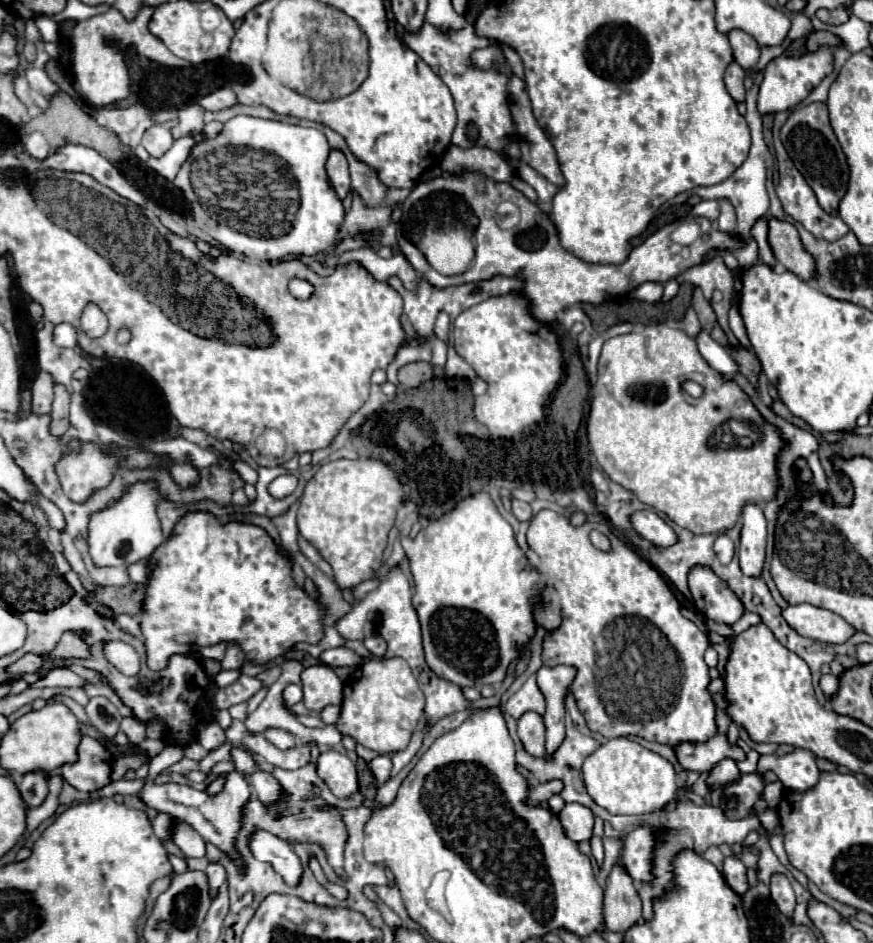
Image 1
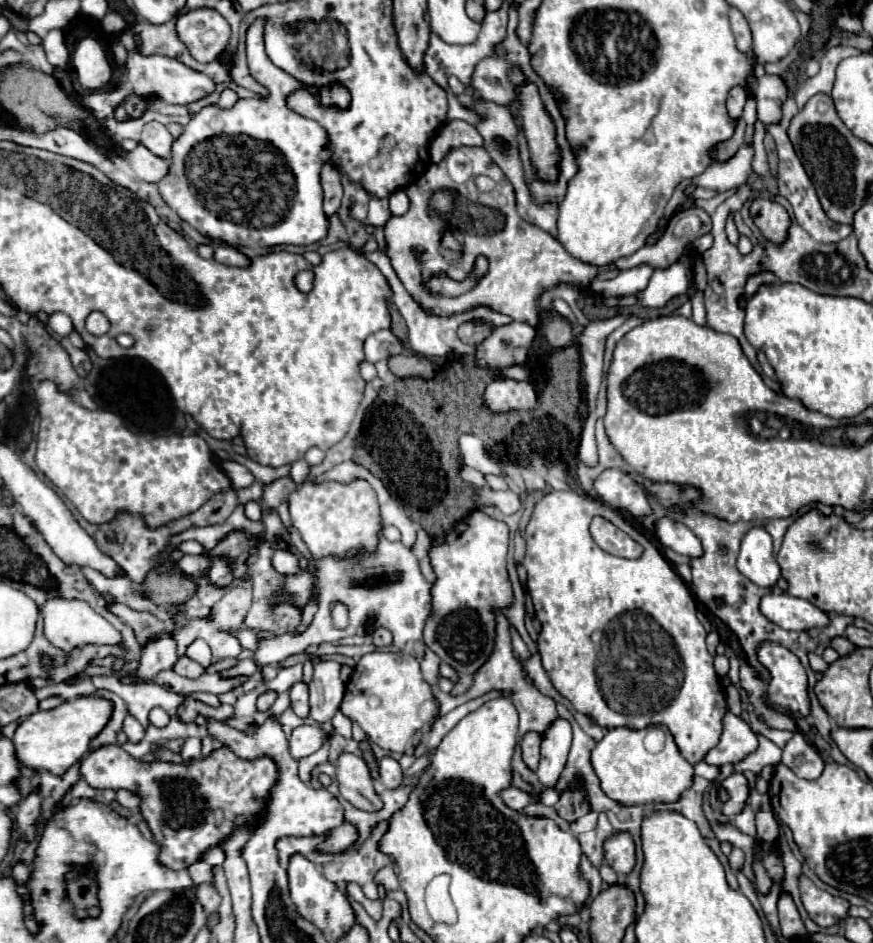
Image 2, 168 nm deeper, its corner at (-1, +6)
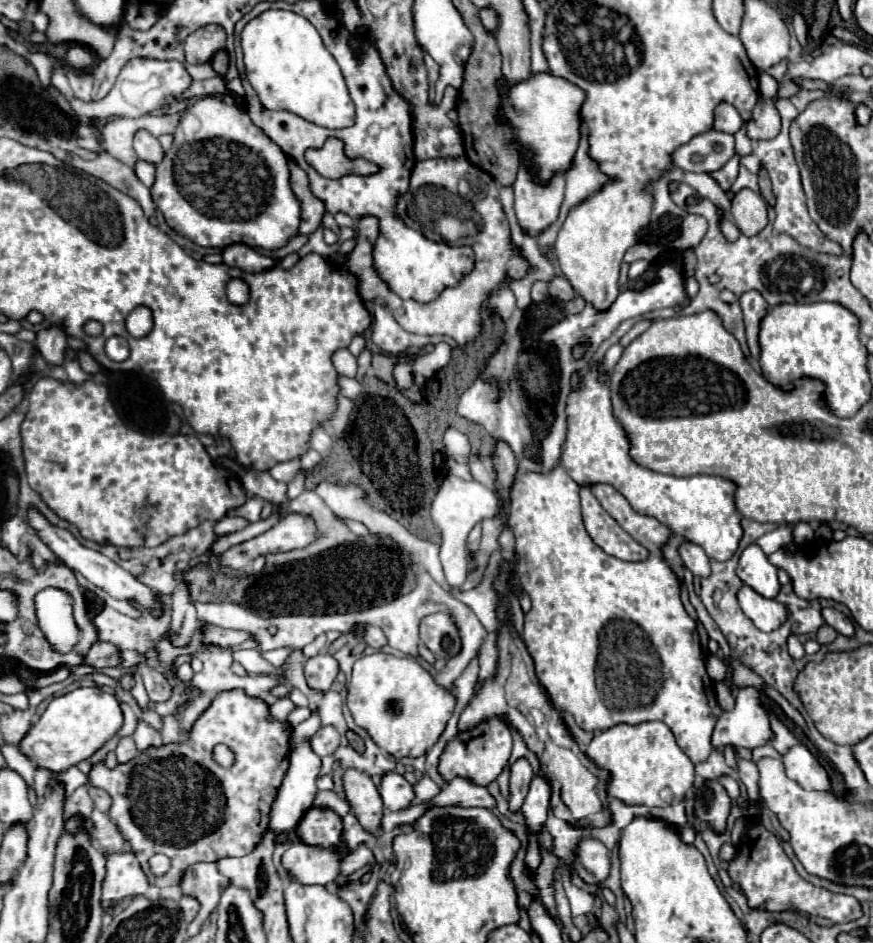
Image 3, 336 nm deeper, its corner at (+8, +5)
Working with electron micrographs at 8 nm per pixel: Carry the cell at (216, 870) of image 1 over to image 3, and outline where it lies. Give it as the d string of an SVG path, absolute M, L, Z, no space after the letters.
M183 896L181 898L181 910L183 910L183 916L187 922L191 922L197 914L199 914L199 900L193 898L193 896Z

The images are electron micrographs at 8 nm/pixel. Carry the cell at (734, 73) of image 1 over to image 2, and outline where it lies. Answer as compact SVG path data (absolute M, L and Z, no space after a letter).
M734 87L730 91L730 97L728 97L728 103L726 105L728 105L728 115L734 121L738 121L742 117L742 109L746 105L746 91L742 87Z

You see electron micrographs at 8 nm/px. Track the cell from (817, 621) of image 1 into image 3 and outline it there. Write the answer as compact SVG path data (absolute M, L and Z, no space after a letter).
M743 586L739 590L737 598L739 598L739 606L747 614L747 618L751 618L751 622L763 632L765 632L765 628L769 628L769 632L777 630L789 618L789 610L785 604L763 598L757 592L753 592L753 588L749 588L749 586Z

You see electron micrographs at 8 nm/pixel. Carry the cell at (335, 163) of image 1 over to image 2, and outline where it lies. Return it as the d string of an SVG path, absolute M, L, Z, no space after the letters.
M326 163L320 173L320 183L324 189L324 213L326 217L330 217L338 211L340 201L342 201L342 183L340 183L338 171Z

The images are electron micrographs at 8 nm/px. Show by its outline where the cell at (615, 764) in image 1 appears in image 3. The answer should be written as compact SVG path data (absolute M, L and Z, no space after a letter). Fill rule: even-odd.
M643 722L643 724L619 724L605 732L595 734L591 744L585 748L585 754L597 768L609 774L607 794L619 798L629 806L671 806L683 800L685 792L693 786L693 762L677 746L673 732L663 722ZM649 736L655 738L649 742ZM669 788L673 800L667 804L659 798L659 792Z

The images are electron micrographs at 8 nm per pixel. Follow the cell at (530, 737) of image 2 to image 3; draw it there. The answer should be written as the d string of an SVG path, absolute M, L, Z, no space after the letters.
M519 758L515 764L511 764L511 796L509 796L511 810L521 808L523 798L527 796L531 778L533 778L533 768L527 758Z

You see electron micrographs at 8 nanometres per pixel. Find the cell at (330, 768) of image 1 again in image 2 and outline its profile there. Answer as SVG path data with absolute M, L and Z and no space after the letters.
M344 753L338 759L338 785L340 793L346 801L350 801L356 809L362 811L380 811L382 801L374 791L374 781L370 777L370 769L362 757Z

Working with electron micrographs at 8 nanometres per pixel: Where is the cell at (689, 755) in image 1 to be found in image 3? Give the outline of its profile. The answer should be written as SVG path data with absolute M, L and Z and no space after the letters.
M755 688L737 690L735 700L735 708L719 716L711 738L713 748L719 752L725 746L753 750L767 744L773 736L769 728L769 714L763 710Z

